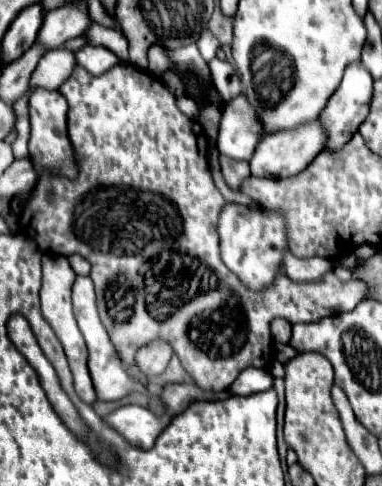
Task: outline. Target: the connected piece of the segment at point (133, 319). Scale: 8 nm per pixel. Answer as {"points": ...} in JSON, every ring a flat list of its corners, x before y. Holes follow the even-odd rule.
{"points":[[115,64,111,70,107,70,101,76,93,76,89,74,83,66,75,66,75,70,71,72,71,76,59,86,59,92,67,98,69,104,69,112,67,112,67,132,69,132,69,140,73,146,73,160,79,168,79,176,77,180,69,180,61,174,43,174,41,178,37,178,37,184,31,192,31,198,25,202,25,210,19,214,19,228,23,234,29,234,29,238,33,238,39,248,43,252,47,252,47,248,51,252,59,252,59,254,81,254,83,258,87,258,91,262,91,280,95,282,95,292,97,292,97,308,99,308,99,316,101,322,111,338,111,344,117,350,117,356,123,364,133,364,135,362,135,352,153,342,153,340,165,340,171,344,173,352,179,356,179,360,183,362,183,368,193,376,193,380,197,382,197,386,201,386,203,390,211,392,211,394,219,394,223,390,227,390,227,386,237,378,237,374,243,368,269,368,273,358,271,358,271,330,269,324,273,318,287,318,291,324,297,322,317,322,323,316,333,316,339,312,347,312,353,310,363,298,365,298,365,284,361,282,341,282,335,278,333,272,329,272,323,280,319,282,307,282,307,284,297,284,291,282,285,272,281,272,275,280,275,284,267,290,261,292,249,292,237,278,233,272,227,270,225,274,225,264,221,262,219,256,219,236,217,236,217,218,221,214,221,206,225,206,225,198,221,196,221,192,215,188,213,180,211,180,211,172,209,172,209,164,207,164,207,136,203,132,203,126,191,118,187,118,185,114,179,112,179,108,175,106,175,96,161,84,161,80,157,80,155,76,151,78,149,72,135,68,133,64],[89,238,151,238,137,254,133,252,115,252,115,250,99,250,93,248,89,244]]}

